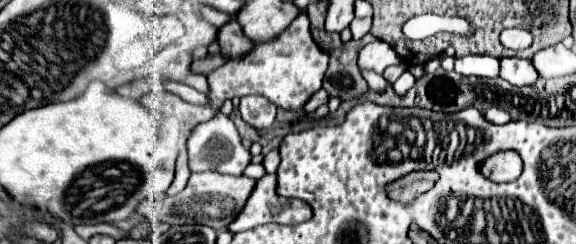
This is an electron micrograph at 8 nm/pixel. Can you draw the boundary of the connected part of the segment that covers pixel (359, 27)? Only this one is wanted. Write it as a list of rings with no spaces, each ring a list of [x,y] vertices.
[[[355,17],[349,25],[351,33],[353,33],[353,39],[361,39],[365,33],[369,33],[371,28],[371,17],[365,17],[365,19],[359,19]]]

